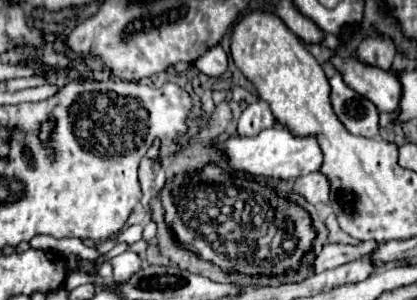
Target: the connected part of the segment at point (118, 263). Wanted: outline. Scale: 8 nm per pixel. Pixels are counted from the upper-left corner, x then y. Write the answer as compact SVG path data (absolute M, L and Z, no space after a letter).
M124 251L122 255L118 255L118 257L112 257L112 259L108 259L108 261L112 264L112 269L114 269L114 273L112 273L112 277L108 279L108 281L112 281L112 283L124 283L124 281L128 281L128 277L132 277L132 275L136 275L140 269L142 269L142 257L138 255L138 253L134 253L134 251Z

